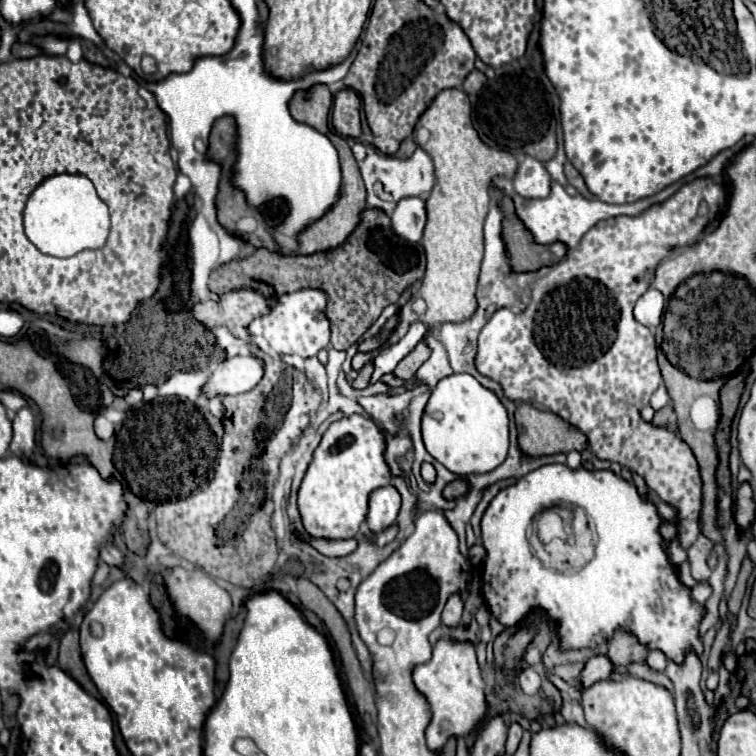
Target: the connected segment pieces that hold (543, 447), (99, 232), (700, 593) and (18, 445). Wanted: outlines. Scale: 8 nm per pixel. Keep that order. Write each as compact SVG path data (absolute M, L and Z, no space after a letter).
M523 402L517 404L515 410L515 424L517 424L517 432L519 432L519 450L525 456L537 458L537 456L549 456L549 454L557 454L557 452L583 452L587 448L587 438L585 434L581 434L577 428L569 426L565 420L561 420L559 416L555 416L553 412L547 410L537 410L535 406Z
M53 176L43 180L39 188L31 194L27 206L25 206L25 232L29 240L41 250L51 256L75 256L75 252L81 252L83 248L101 248L103 240L107 240L109 232L109 212L103 200L99 200L95 186L85 176Z
M697 584L689 590L689 596L691 596L691 600L703 604L711 596L711 588L709 588L709 584Z
M21 408L13 420L13 440L9 450L17 456L31 456L35 448L35 422L29 408Z

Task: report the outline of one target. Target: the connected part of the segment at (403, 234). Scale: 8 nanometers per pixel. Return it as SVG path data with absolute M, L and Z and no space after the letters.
M407 198L401 200L391 214L391 228L393 234L415 244L423 236L423 226L427 220L427 212L423 208L423 200L419 198Z

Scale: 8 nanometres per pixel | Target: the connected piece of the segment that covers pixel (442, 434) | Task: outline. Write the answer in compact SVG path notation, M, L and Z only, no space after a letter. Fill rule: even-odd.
M451 374L443 378L431 392L423 414L423 442L433 458L459 476L491 472L507 458L507 410L497 396L483 388L471 374Z

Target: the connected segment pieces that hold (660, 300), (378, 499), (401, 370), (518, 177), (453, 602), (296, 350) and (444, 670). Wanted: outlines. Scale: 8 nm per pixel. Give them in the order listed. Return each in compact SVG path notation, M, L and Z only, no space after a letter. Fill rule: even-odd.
M649 288L635 304L633 308L633 316L637 322L641 322L643 326L649 326L649 328L655 328L661 324L661 318L663 318L663 312L665 312L665 298L659 290L655 288Z
M383 486L369 494L369 512L367 512L367 526L371 532L379 534L387 530L399 514L401 496L395 486Z
M419 342L417 344L417 348L407 356L407 358L403 358L401 362L399 362L399 366L395 368L395 376L397 378L401 378L401 380L411 380L411 378L415 378L415 372L419 370L419 366L429 358L429 354L431 354L431 350L425 346L425 342Z
M525 156L513 176L513 188L523 198L543 198L551 190L551 176L539 160Z
M459 594L451 596L445 604L443 610L443 624L449 628L457 628L461 624L461 614L463 614L463 600Z
M313 288L279 296L267 314L255 318L249 324L247 330L252 343L275 359L277 354L278 357L280 354L280 358L286 354L297 354L301 358L315 356L319 350L329 346L329 324L325 316L325 304L327 296L321 290Z
M439 640L433 646L433 658L413 670L417 690L433 706L433 718L427 726L427 744L431 750L443 748L449 736L467 736L473 726L485 716L487 704L483 696L483 678L477 666L473 644L457 644Z

